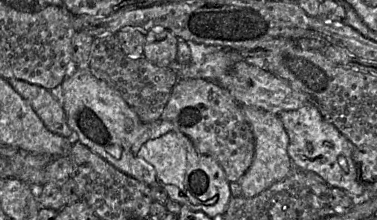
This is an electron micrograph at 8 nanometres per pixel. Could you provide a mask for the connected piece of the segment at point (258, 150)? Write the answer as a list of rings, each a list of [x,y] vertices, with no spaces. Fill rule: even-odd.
[[[242,106],[242,111],[254,136],[255,154],[252,164],[238,181],[245,198],[252,198],[270,186],[285,179],[294,169],[288,154],[289,137],[279,115],[250,106]]]

